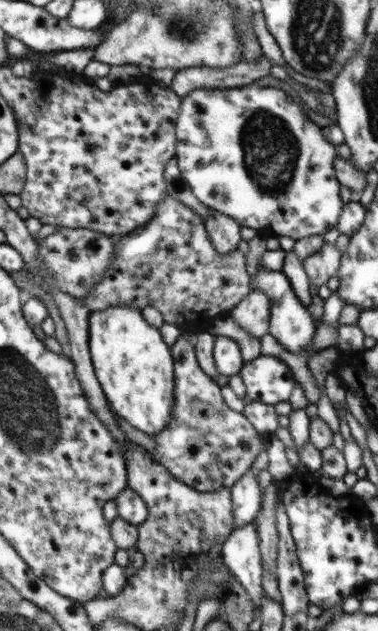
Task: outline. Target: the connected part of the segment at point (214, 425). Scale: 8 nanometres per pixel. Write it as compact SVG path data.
M182 336L176 340L176 342L171 347L171 354L174 358L174 406L172 406L172 414L170 414L170 422L166 424L166 428L162 430L160 433L156 435L152 435L152 439L156 443L156 448L154 451L149 452L145 448L141 447L140 445L136 445L136 443L128 444L128 447L140 447L148 457L152 457L152 461L156 464L163 465L164 468L167 469L176 479L183 481L188 487L195 489L199 492L215 492L217 489L220 488L231 488L236 481L240 479L249 469L254 465L256 458L260 455L260 452L264 450L264 443L265 443L265 435L258 433L256 429L249 423L248 419L243 415L243 413L236 413L236 411L232 411L226 405L224 399L221 395L221 388L216 381L210 379L207 373L204 373L204 370L199 366L197 362L197 357L195 356L195 347L193 346L193 341L188 341Z

